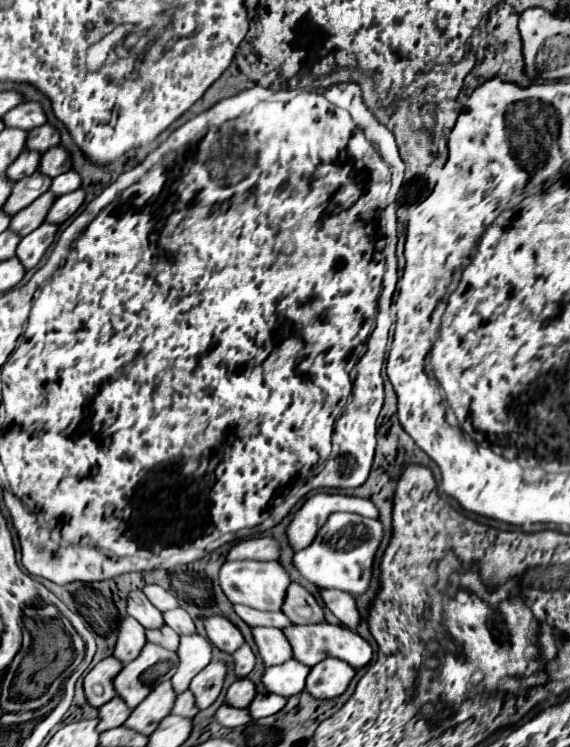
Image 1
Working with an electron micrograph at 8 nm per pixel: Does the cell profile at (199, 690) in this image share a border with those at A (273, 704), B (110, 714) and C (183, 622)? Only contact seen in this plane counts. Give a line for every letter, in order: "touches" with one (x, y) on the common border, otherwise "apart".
A: apart
B: apart
C: apart

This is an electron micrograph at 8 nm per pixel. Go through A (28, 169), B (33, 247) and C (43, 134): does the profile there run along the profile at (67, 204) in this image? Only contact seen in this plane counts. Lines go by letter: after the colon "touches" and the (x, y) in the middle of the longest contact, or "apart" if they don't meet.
A: apart
B: touches (51, 223)
C: apart

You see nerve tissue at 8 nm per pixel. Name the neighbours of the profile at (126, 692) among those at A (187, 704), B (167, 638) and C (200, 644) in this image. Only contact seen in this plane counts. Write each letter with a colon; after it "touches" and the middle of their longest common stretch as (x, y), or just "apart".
A: apart
B: touches (161, 646)
C: touches (177, 665)

